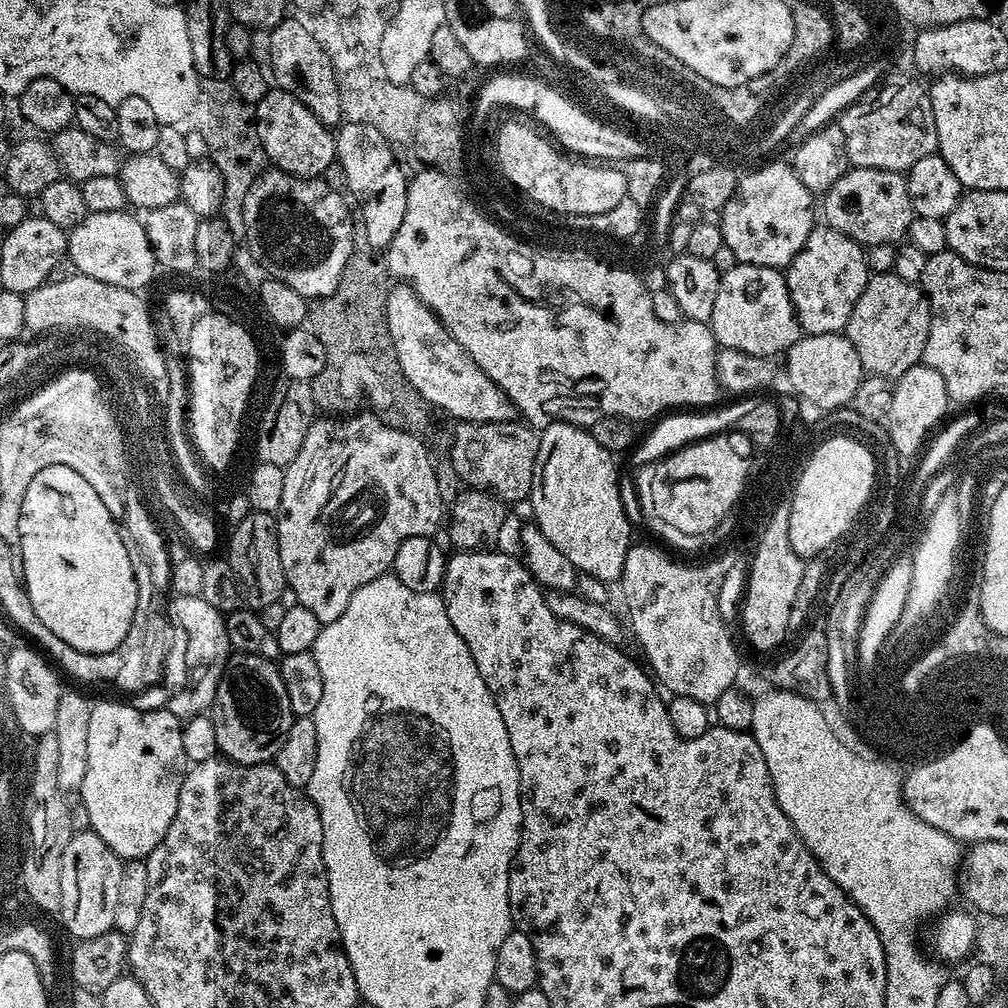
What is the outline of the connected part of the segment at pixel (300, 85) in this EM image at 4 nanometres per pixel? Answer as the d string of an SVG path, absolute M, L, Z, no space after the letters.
M296 18L281 19L280 23L267 33L267 36L269 60L267 63L270 65L270 76L275 87L294 94L294 98L298 98L298 102L305 104L324 124L339 125L344 111L336 89L336 75L322 46Z

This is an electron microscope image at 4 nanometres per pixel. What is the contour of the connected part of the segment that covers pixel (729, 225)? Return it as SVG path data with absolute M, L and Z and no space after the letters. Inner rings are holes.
M788 168L756 172L756 176L737 185L730 202L726 202L723 212L719 213L724 246L734 250L741 264L787 269L812 233L812 200L813 192L802 186L802 181L796 180Z

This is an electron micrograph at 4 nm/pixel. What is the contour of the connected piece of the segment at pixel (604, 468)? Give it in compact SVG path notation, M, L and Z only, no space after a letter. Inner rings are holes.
M549 424L539 433L540 445L536 459L536 473L532 483L531 519L570 558L577 573L592 575L605 582L619 581L624 573L626 554L634 543L632 524L628 521L628 512L624 509L624 500L620 497L620 476L616 473L613 453L602 450L594 442L591 431L578 424Z

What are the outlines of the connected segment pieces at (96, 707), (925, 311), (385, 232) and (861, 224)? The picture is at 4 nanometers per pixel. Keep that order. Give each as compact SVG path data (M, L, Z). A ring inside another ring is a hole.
M104 700L101 704L99 702L93 703L90 714L90 762L86 766L86 778L82 782L78 796L86 806L86 814L90 814L91 831L97 832L102 838L102 842L106 842L106 846L110 846L110 850L114 850L114 854L118 854L121 860L125 862L144 860L152 853L154 846L158 846L158 842L162 842L166 830L170 830L170 822L178 808L180 783L184 780L185 771L186 761L182 750L182 722L174 714L170 714L167 707L148 711L136 709L130 702L115 704L112 700Z
M893 271L877 272L869 275L862 290L862 298L854 302L854 310L850 310L850 322L844 327L843 335L847 336L854 350L858 350L858 358L867 375L881 376L895 382L899 376L906 374L906 370L923 361L931 317L932 308L928 305L928 297L924 295L923 287L902 282L902 278L898 278Z
M344 122L335 133L336 160L340 162L348 179L347 191L360 199L360 212L364 215L364 236L372 248L387 249L398 226L402 226L402 214L406 214L409 177L404 177L396 161L393 145L374 126Z
M849 167L823 193L822 200L827 227L846 234L861 246L903 241L914 215L907 179L890 170Z

